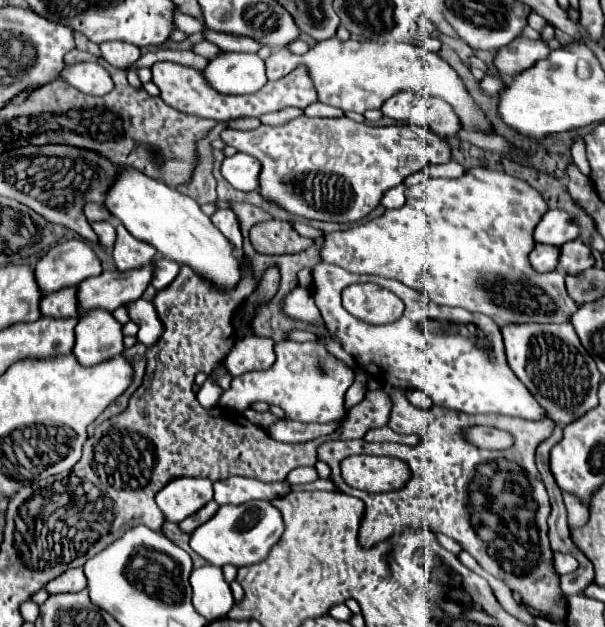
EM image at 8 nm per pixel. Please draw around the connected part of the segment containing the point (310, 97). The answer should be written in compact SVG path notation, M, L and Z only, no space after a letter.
M156 63L152 67L152 75L154 75L152 81L158 85L160 97L164 99L166 105L170 105L172 109L176 109L180 113L206 117L206 119L214 119L214 121L228 121L228 119L238 119L238 117L262 117L264 113L280 111L284 107L306 109L308 105L318 101L314 83L304 65L300 65L298 69L294 69L292 73L288 73L286 77L282 77L278 81L268 81L258 93L244 95L244 97L224 97L224 95L216 93L214 89L208 89L208 85L204 85L204 77L200 77L198 69L182 67L176 63Z

